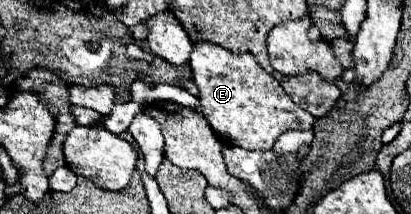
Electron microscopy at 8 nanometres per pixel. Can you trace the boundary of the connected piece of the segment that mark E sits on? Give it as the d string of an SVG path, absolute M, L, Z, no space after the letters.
M201 41L195 43L189 65L193 81L199 87L203 115L227 143L245 149L271 149L283 131L307 131L317 121L317 117L309 115L289 99L279 81L269 75L253 55L233 55L209 41Z

